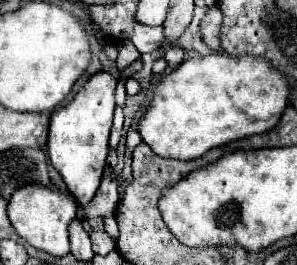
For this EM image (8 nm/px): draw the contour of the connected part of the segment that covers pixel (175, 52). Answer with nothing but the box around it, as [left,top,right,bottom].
[164,47,184,69]

